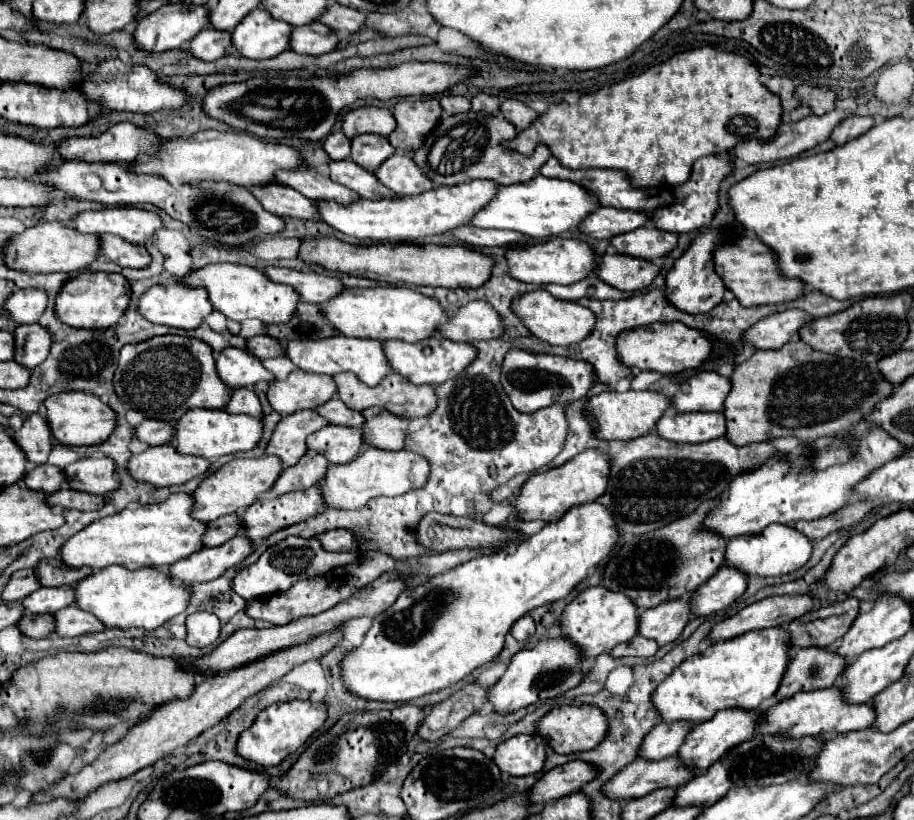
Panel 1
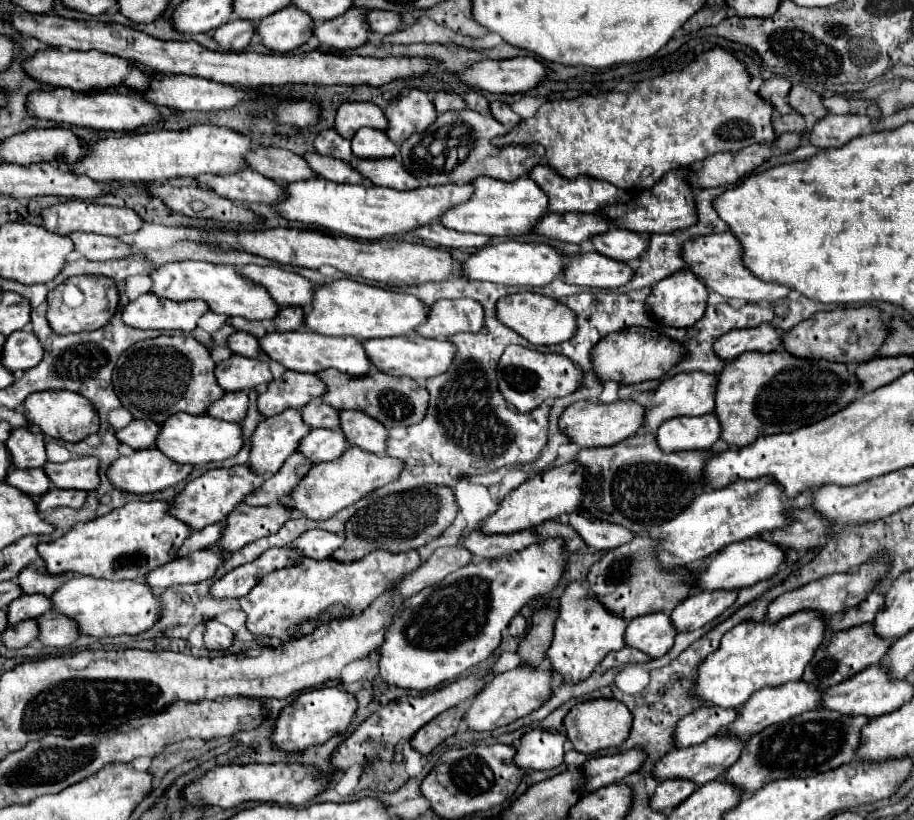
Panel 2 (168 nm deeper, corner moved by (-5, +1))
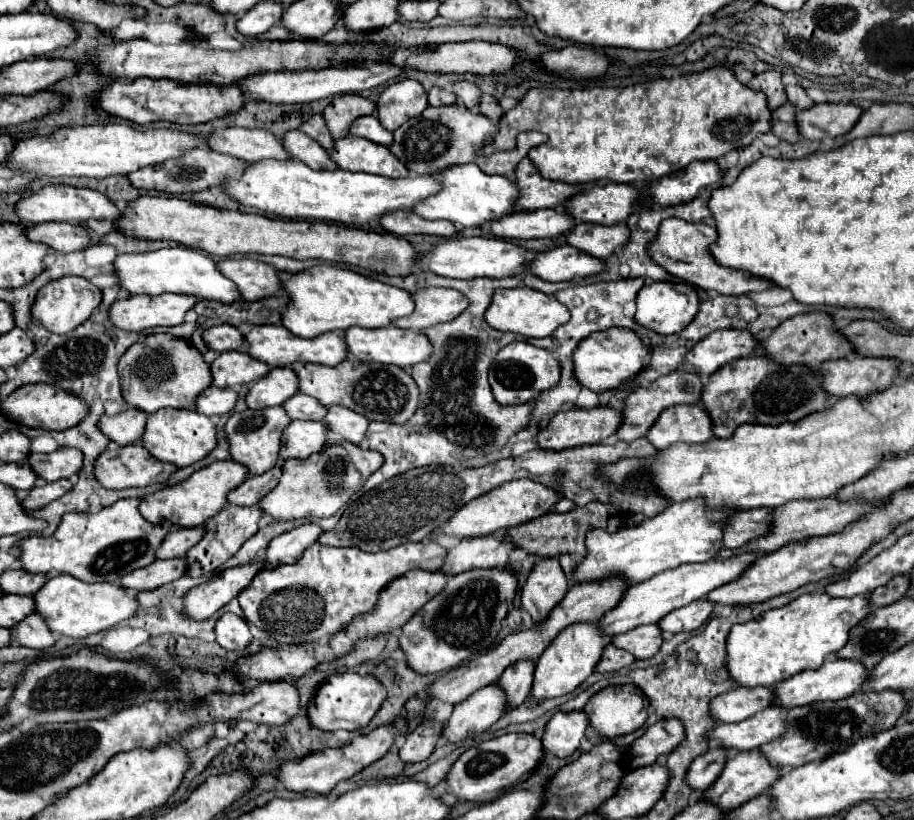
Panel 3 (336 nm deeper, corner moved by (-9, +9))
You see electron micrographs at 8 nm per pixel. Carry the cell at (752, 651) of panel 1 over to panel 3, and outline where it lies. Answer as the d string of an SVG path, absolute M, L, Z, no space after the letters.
M825 593L801 595L789 605L767 611L747 623L737 623L727 635L727 673L739 687L771 687L805 669L817 669L827 657L839 651L847 639L849 629L855 627L869 613L869 601L863 595L851 599L833 599Z

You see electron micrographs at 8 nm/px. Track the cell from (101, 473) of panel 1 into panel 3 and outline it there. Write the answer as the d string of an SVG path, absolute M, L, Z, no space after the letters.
M61 447L47 455L31 453L27 463L33 465L33 471L39 473L41 479L59 481L59 479L69 479L73 475L79 475L83 467L83 453L79 449Z

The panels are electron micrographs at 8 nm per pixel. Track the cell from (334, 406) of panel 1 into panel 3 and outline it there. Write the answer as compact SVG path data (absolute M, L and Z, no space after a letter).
M297 393L293 399L289 399L285 405L285 411L289 413L291 419L303 419L303 421L323 421L327 415L327 407L321 405L317 399Z

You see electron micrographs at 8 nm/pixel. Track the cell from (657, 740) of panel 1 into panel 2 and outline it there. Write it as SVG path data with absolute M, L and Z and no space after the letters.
M713 705L695 709L677 723L675 729L677 747L689 747L707 741L709 737L721 733L725 725L731 725L737 719L737 713L739 713L737 709L713 709Z

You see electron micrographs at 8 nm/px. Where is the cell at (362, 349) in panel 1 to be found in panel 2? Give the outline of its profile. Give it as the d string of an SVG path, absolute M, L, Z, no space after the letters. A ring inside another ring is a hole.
M291 331L291 333L267 333L259 339L259 349L269 359L281 363L285 369L299 373L317 373L321 369L337 369L349 377L363 377L371 373L371 361L365 355L363 345L355 337L325 337L311 331ZM283 335L283 337L269 337Z

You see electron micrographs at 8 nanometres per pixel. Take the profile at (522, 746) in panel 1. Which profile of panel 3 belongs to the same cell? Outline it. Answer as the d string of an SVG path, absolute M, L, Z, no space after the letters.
M555 713L549 723L543 727L541 745L545 753L553 753L555 757L569 757L581 743L589 721L585 713Z

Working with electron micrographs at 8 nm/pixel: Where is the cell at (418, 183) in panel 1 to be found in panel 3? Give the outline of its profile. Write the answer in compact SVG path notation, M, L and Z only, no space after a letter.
M353 135L337 139L333 151L329 151L333 161L345 171L363 171L383 177L407 177L405 165L389 151L385 145L377 145L369 139L357 139Z

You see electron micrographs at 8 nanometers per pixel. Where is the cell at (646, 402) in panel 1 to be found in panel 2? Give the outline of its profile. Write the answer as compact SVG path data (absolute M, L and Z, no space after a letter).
M579 401L567 407L565 413L561 413L559 429L567 435L569 443L575 443L579 447L609 447L639 431L643 425L643 413L645 409L635 401L615 401L609 405Z

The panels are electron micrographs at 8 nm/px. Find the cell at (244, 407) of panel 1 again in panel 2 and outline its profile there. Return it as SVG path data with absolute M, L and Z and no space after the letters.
M225 393L221 399L217 399L213 405L209 405L209 415L223 419L223 421L235 421L239 423L247 413L247 395L245 393Z

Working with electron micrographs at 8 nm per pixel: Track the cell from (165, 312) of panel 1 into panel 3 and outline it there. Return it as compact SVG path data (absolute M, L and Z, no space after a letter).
M165 293L161 297L131 295L119 299L109 307L109 317L113 325L125 331L145 331L161 325L181 325L185 313L193 309L197 297L185 297L175 293Z

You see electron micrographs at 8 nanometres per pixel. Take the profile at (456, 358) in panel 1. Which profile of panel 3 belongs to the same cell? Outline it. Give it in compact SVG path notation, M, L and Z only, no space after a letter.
M395 325L381 327L381 329L361 329L353 327L345 331L345 341L349 345L349 351L365 363L381 363L381 365L397 365L397 367L411 367L417 363L423 363L431 357L433 353L433 343L427 335L419 331L409 331L409 329L399 329Z

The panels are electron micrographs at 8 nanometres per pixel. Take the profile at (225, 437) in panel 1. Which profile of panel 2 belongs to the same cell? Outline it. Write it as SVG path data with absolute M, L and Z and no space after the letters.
M175 413L169 417L157 433L155 447L165 453L175 463L189 463L193 467L223 461L227 457L233 457L241 447L241 427L237 423L213 419L209 415L187 415L187 413Z

